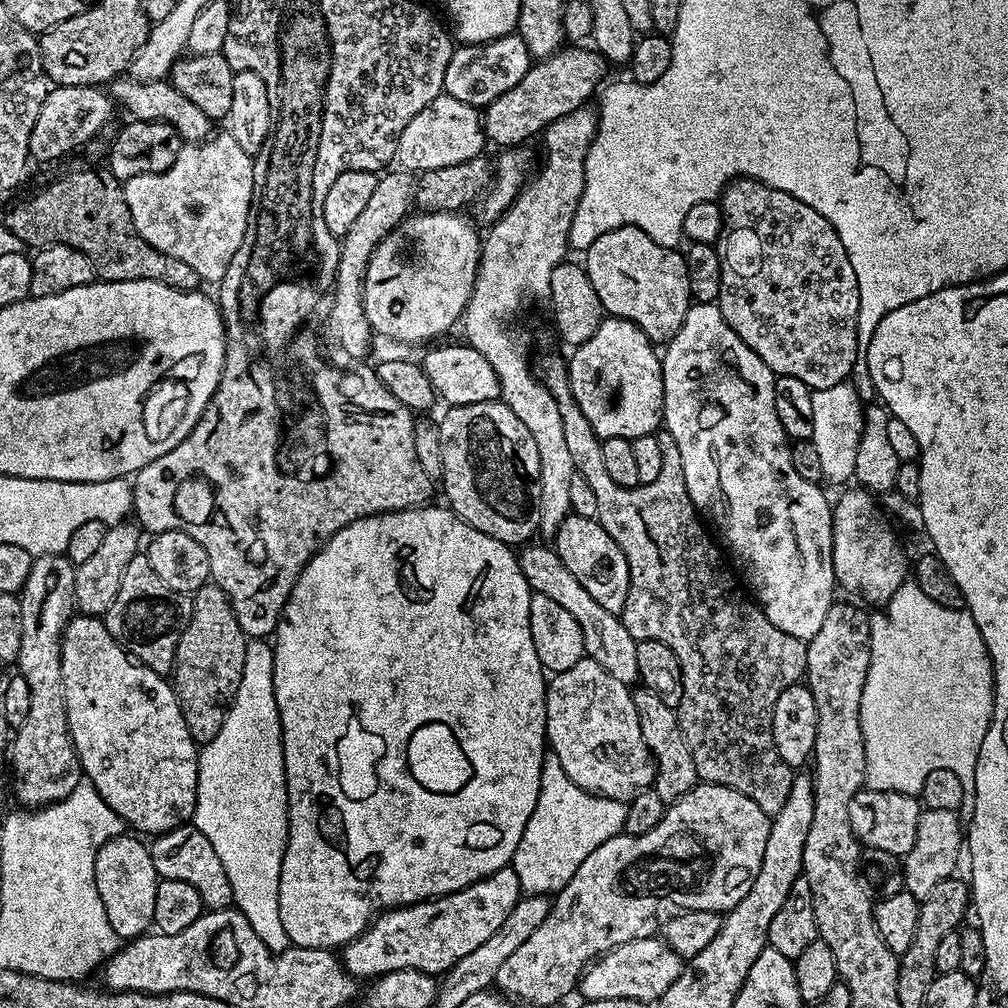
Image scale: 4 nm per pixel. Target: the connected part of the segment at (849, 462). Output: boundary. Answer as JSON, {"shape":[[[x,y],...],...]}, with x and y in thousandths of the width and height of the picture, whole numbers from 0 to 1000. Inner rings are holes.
{"shape":[[[837,378],[819,387],[806,388],[808,414],[806,438],[811,445],[815,470],[820,479],[835,480],[841,476],[839,479],[842,479],[848,468],[849,448],[856,427],[857,399],[854,399],[850,387],[844,381]]]}

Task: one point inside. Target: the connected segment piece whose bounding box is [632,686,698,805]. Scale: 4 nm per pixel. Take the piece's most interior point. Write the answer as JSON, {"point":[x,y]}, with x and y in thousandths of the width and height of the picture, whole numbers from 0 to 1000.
{"point":[671,769]}

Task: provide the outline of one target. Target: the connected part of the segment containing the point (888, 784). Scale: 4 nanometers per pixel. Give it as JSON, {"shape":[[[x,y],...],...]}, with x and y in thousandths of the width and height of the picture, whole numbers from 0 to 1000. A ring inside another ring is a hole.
{"shape":[[[898,577],[883,593],[883,597],[876,600],[877,611],[865,615],[865,656],[859,669],[859,681],[853,697],[853,719],[855,732],[859,740],[859,769],[857,777],[866,786],[890,786],[900,790],[912,791],[915,776],[919,776],[919,768],[923,764],[946,764],[954,776],[956,785],[955,805],[962,808],[966,804],[968,781],[968,757],[970,744],[974,744],[974,732],[978,732],[978,724],[982,724],[984,705],[986,704],[986,681],[984,680],[984,655],[978,645],[978,637],[974,637],[974,629],[970,629],[970,617],[956,603],[939,603],[927,597],[927,593],[919,593],[915,585],[907,577]]]}

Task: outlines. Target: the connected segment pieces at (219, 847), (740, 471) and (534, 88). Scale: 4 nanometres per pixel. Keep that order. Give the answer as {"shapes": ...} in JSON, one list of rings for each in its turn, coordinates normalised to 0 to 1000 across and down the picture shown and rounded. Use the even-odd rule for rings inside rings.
{"shapes":[[[[262,633],[247,634],[244,641],[244,657],[240,657],[240,677],[236,677],[236,688],[232,696],[226,702],[224,716],[220,716],[220,724],[216,724],[213,732],[207,738],[201,739],[197,743],[196,749],[196,784],[194,785],[194,809],[192,816],[204,831],[208,831],[208,836],[212,838],[212,844],[216,846],[216,851],[220,851],[220,863],[224,863],[224,871],[228,871],[230,880],[230,897],[252,919],[252,927],[260,931],[260,935],[269,944],[283,944],[288,938],[284,922],[280,920],[280,911],[276,907],[276,883],[278,882],[278,864],[280,863],[280,851],[282,850],[282,840],[286,837],[286,785],[282,775],[282,737],[278,731],[278,709],[276,700],[272,692],[272,653],[270,648],[271,640]]],[[[688,301],[683,307],[673,331],[669,331],[669,335],[662,338],[660,345],[663,346],[658,346],[657,349],[659,362],[659,415],[657,421],[660,426],[663,424],[662,432],[665,436],[673,438],[673,450],[677,450],[681,486],[685,490],[687,500],[691,509],[697,510],[699,513],[702,511],[706,515],[705,523],[707,525],[710,523],[714,527],[713,535],[716,540],[716,535],[718,535],[719,540],[717,543],[719,545],[722,543],[726,547],[726,552],[730,555],[731,562],[734,563],[733,570],[736,575],[736,570],[738,570],[737,578],[740,580],[741,586],[748,592],[749,598],[754,600],[760,613],[764,613],[764,617],[768,617],[768,621],[772,621],[772,625],[776,625],[780,629],[788,629],[788,633],[801,637],[804,633],[808,633],[808,629],[812,629],[812,625],[815,622],[815,616],[819,613],[819,609],[827,597],[825,583],[830,582],[825,561],[826,501],[817,493],[816,483],[813,480],[800,478],[800,474],[791,470],[784,458],[782,449],[784,438],[776,427],[776,419],[772,419],[772,411],[768,403],[770,373],[762,366],[760,359],[756,359],[756,355],[752,355],[752,351],[748,351],[748,347],[744,347],[744,343],[740,343],[740,339],[736,339],[736,335],[732,335],[732,331],[722,322],[720,315],[714,311],[714,307],[709,301]]],[[[586,47],[553,48],[548,55],[529,63],[514,85],[502,89],[502,93],[494,93],[494,97],[490,97],[490,101],[479,108],[481,136],[487,142],[489,139],[492,143],[498,143],[496,145],[516,145],[524,141],[527,135],[535,136],[545,123],[580,106],[581,101],[586,100],[583,98],[592,94],[593,88],[600,82],[599,66],[599,57]]]]}

